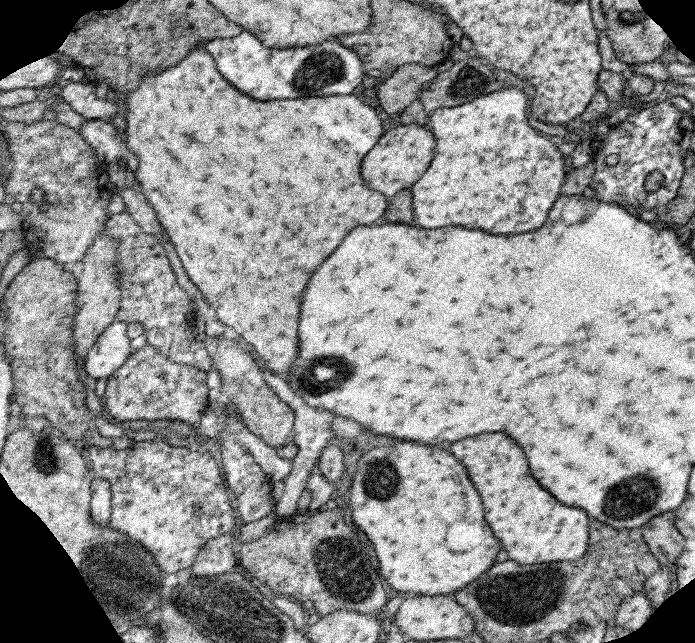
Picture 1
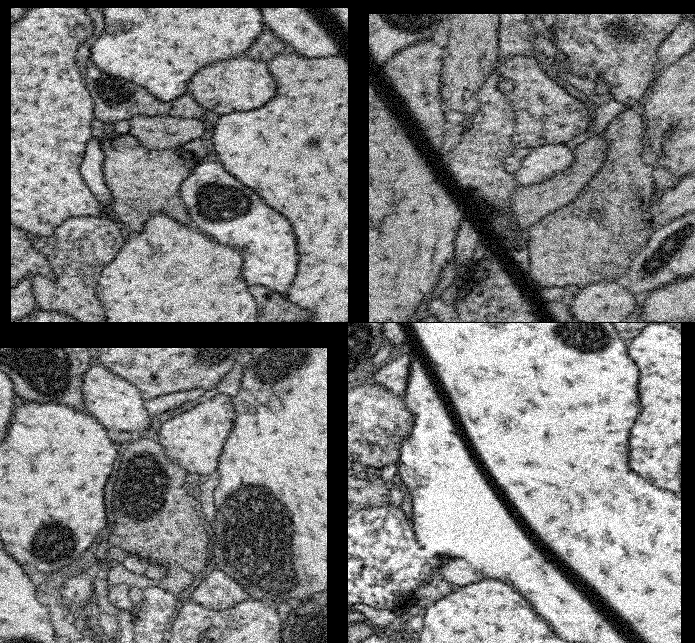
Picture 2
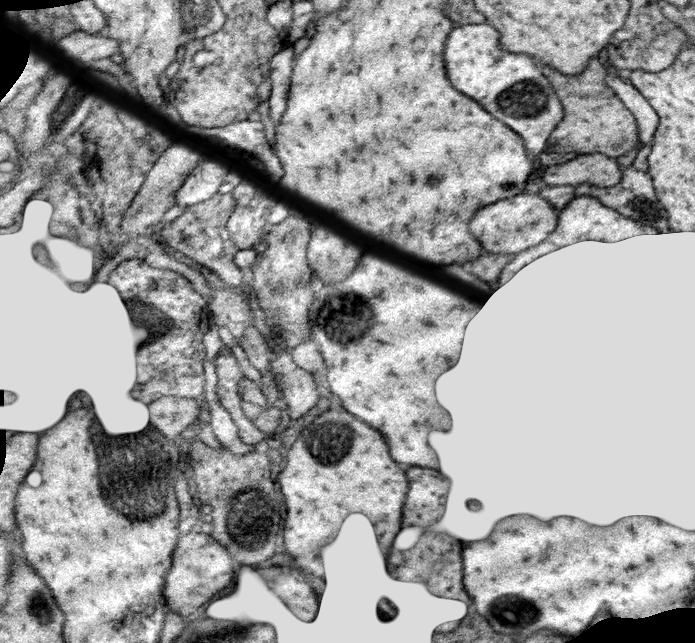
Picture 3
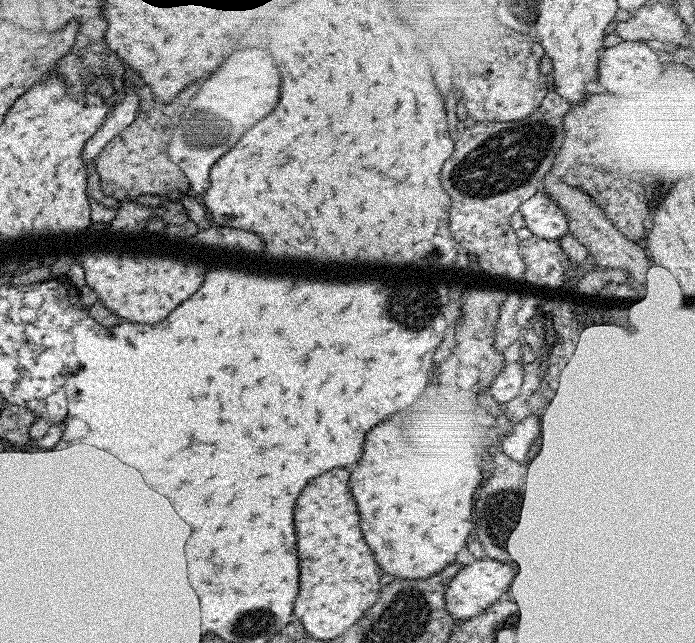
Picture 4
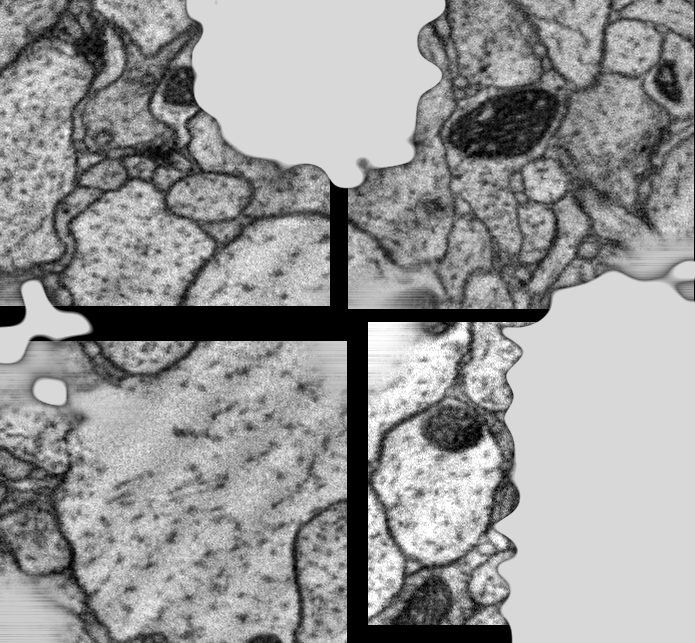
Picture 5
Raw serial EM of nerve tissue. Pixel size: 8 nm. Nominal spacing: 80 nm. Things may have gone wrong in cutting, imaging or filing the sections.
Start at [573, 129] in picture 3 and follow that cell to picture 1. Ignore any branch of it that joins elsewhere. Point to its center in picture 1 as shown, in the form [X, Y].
[403, 32]

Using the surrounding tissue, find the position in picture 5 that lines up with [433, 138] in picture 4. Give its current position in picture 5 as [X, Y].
[431, 98]

